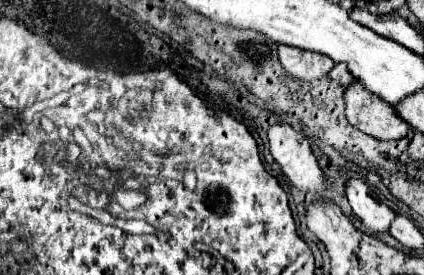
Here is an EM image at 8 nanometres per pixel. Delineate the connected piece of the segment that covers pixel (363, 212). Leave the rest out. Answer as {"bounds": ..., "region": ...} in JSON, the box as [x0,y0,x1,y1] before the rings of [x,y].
{"bounds":[346,178,396,234],"region":[[[350,178],[346,182],[346,196],[354,210],[354,216],[362,222],[370,234],[384,234],[390,230],[396,212],[370,194],[370,188],[362,178]]]}

